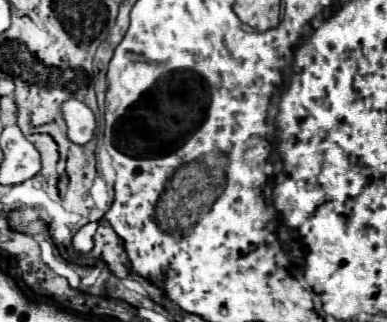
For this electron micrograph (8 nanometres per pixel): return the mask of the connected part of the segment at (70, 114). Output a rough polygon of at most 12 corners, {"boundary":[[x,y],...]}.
{"boundary":[[79,100],[61,104],[67,136],[87,144],[95,132],[93,112]]}

